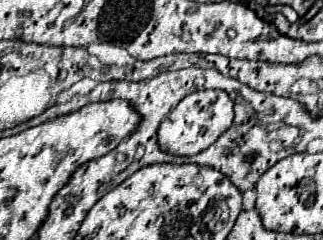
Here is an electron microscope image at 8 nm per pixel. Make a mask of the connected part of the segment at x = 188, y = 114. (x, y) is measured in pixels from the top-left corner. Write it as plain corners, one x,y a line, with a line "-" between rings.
204,89
204,91
186,95
176,105
176,109
162,121
158,129
158,143
162,145
162,151
186,157
186,155
196,155
208,149
232,125
232,119
234,119
232,107
234,103
224,91

